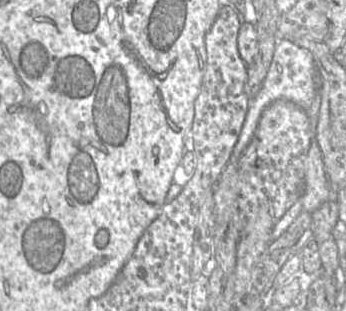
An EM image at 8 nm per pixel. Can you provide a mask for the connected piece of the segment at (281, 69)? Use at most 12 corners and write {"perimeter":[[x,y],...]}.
{"perimeter":[[278,38],[229,160],[238,160],[263,111],[279,100],[307,112],[316,92],[311,52]]}

